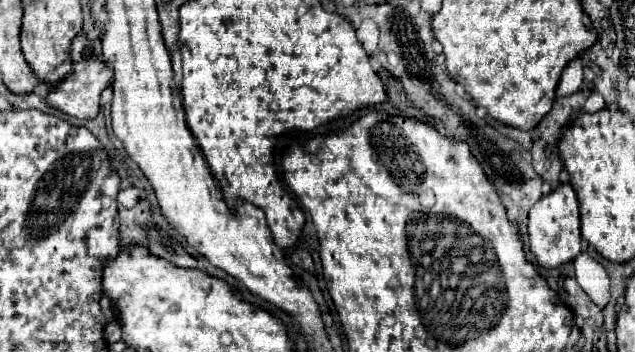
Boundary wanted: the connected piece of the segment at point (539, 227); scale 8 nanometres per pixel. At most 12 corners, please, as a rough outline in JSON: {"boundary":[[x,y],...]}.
{"boundary":[[557,186],[529,212],[529,246],[539,266],[581,252],[579,204]]}

